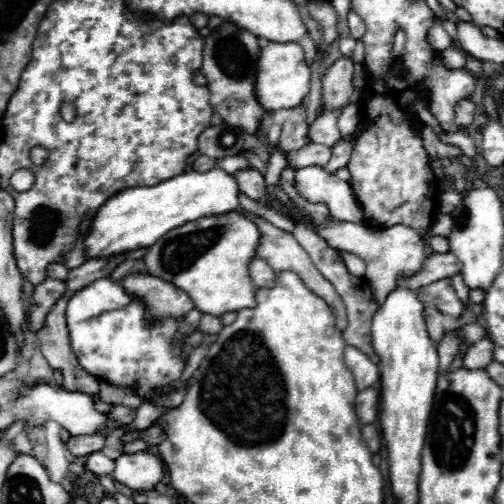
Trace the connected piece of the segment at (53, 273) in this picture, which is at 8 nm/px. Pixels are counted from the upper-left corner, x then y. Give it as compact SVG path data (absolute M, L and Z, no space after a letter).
M50 262L46 268L46 274L56 280L64 280L68 276L68 268L62 262Z

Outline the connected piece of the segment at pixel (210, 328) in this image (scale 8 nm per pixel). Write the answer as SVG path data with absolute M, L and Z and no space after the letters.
M202 314L202 318L200 318L200 326L198 326L198 330L200 330L202 334L218 334L220 328L222 328L222 322L220 322L218 316Z

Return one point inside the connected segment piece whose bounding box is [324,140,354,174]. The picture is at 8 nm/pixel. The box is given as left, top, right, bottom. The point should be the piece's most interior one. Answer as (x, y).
(341, 152)

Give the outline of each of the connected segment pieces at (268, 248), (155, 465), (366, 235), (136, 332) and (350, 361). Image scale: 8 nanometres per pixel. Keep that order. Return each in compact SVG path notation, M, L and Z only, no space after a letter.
M240 210L248 220L252 220L256 226L258 226L258 230L260 230L260 244L258 244L258 248L256 248L256 256L258 258L262 258L262 260L266 260L270 266L272 266L272 270L274 272L282 272L282 270L290 270L290 272L294 272L294 274L298 274L300 276L300 280L304 282L304 286L308 288L308 290L312 290L316 296L320 296L320 298L324 298L326 300L326 304L332 308L332 312L334 312L334 316L336 316L336 322L338 322L338 330L346 330L346 326L348 326L348 320L346 320L346 306L344 306L344 302L342 302L342 298L336 294L336 290L334 290L334 286L316 270L316 266L312 264L312 260L310 260L310 256L308 256L308 252L296 242L296 238L290 234L290 232L284 232L284 230L280 230L280 228L276 228L274 224L270 224L268 220L264 220L264 218L260 218L260 216L256 216L256 214L252 214L252 212L248 212L248 210Z
M138 452L138 454L122 454L116 460L116 468L112 478L134 492L152 490L160 478L164 476L164 466L158 454Z
M268 196L266 204L274 210L278 210L284 216L292 216L294 222L304 224L308 228L312 228L320 238L326 240L326 244L338 252L350 252L360 256L366 262L366 282L374 294L374 300L378 304L382 304L386 300L386 296L398 286L400 278L410 278L416 272L422 270L422 262L426 258L426 242L420 234L416 234L416 230L408 228L408 226L390 226L390 228L382 228L382 230L370 230L364 224L354 224L354 222L336 222L334 218L326 218L326 220L318 220L314 216L310 216L308 220L300 214L294 214L292 208L288 208L286 204L282 204L278 198Z
M100 278L78 290L68 300L66 318L72 352L80 366L100 380L136 388L136 392L148 400L154 388L170 392L170 382L178 380L184 370L180 358L182 344L176 344L180 338L178 320L168 318L148 324L142 302L130 298L124 288L110 278Z
M346 346L344 362L346 362L346 366L350 368L350 372L354 376L358 390L364 390L364 388L370 388L370 386L378 384L380 370L364 352L356 350L354 346Z

